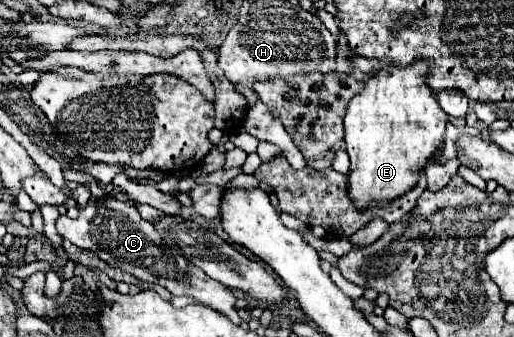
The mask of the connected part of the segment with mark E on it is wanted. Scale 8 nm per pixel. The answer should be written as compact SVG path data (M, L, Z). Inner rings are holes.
M425 59L405 67L385 63L365 77L361 93L349 101L345 113L345 143L351 159L349 197L357 207L369 201L385 203L407 193L417 183L417 171L441 145L449 115L427 85L427 71Z

